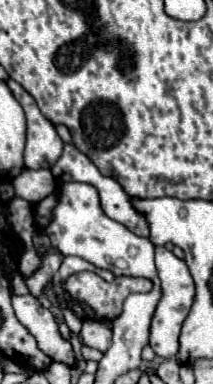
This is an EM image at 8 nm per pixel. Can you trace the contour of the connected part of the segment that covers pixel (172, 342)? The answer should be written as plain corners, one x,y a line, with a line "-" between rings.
156,247
156,267
158,267
158,275
162,281
162,299
158,301
158,307
156,307
154,317
152,317
150,347
154,349
154,353
158,357
170,359
178,353
178,347
180,347
178,337
182,331
182,323
184,323
186,315
190,313
192,303
194,303
194,279
190,275
186,263
182,259
178,259
166,247

